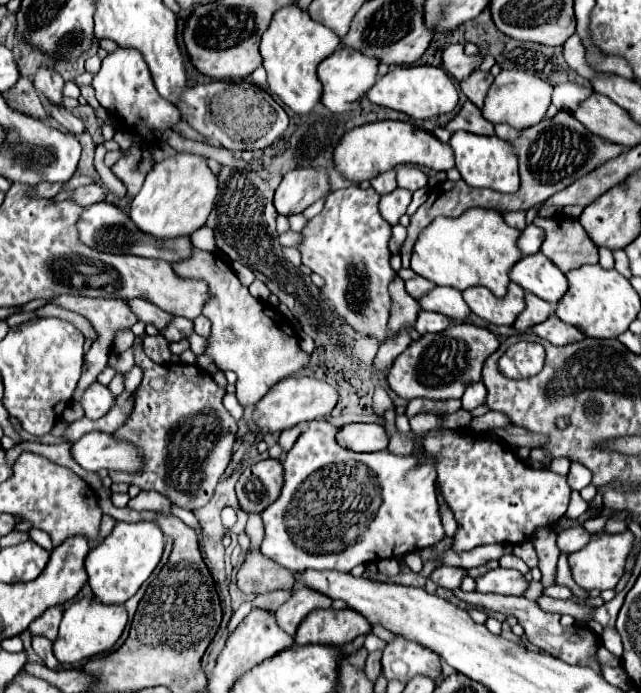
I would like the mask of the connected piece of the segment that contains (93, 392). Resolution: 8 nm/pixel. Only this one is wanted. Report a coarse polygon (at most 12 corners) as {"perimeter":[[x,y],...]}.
{"perimeter":[[95,381],[81,403],[85,417],[99,419],[113,407],[115,397]]}

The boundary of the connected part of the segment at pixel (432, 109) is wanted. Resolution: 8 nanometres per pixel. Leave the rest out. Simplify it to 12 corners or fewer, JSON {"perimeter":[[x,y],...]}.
{"perimeter":[[395,67],[369,89],[375,105],[413,119],[453,111],[441,67]]}

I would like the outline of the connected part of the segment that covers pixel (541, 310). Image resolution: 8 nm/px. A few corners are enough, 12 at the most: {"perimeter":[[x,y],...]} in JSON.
{"perimeter":[[525,295],[525,309],[513,327],[523,333],[543,323],[555,305]]}

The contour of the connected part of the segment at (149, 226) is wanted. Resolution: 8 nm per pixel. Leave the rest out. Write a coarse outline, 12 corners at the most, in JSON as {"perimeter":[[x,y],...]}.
{"perimeter":[[207,157],[151,167],[131,201],[139,229],[167,239],[205,225],[217,193]]}

